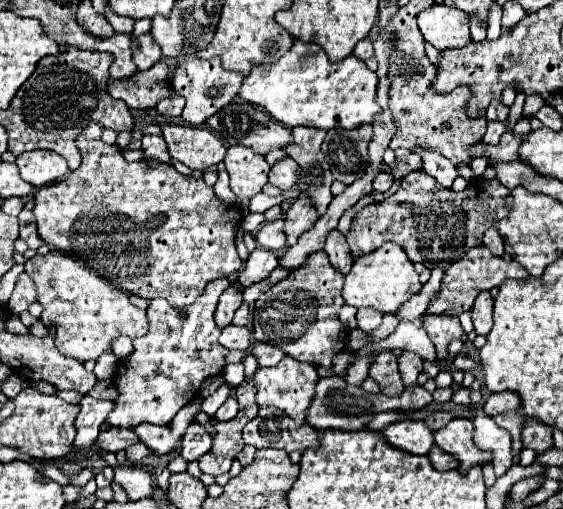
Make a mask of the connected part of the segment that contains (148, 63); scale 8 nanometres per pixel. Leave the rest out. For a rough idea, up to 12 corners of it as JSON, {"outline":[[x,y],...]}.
{"outline":[[146,33],[132,37],[132,59],[146,71],[162,51]]}

